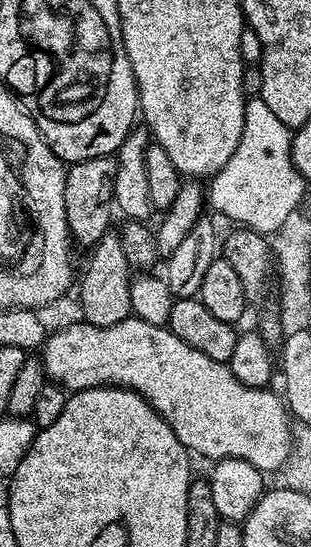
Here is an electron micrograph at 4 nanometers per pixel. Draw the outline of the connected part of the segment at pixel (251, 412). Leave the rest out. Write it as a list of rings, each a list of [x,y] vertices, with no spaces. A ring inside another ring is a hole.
[[[129,317],[109,327],[95,327],[81,321],[56,330],[42,344],[44,374],[51,382],[72,393],[91,387],[127,387],[137,391],[167,421],[170,429],[174,429],[178,441],[189,452],[197,451],[214,461],[241,458],[263,473],[273,473],[288,459],[291,450],[288,440],[294,433],[294,423],[285,400],[271,389],[242,385],[228,364],[210,361],[198,349],[190,349],[167,326],[150,325]]]

